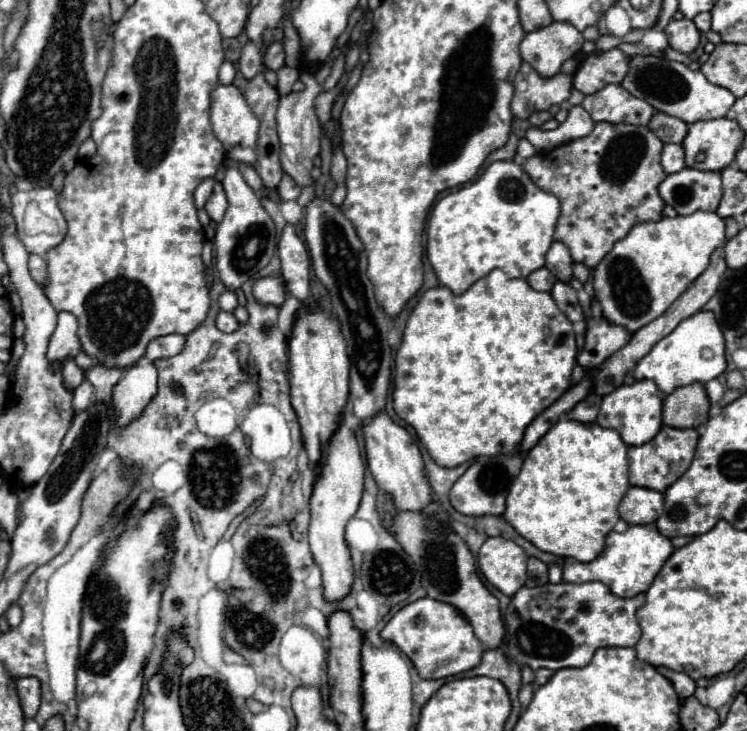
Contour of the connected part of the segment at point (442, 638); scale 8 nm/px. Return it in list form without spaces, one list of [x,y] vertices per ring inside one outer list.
[[[421,598],[403,606],[381,630],[381,638],[399,646],[421,678],[449,678],[475,668],[481,662],[483,644],[473,634],[473,626],[451,604],[437,602],[433,598]]]

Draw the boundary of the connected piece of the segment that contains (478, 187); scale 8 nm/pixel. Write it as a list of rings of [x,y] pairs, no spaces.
[[[499,160],[487,166],[487,170],[471,184],[443,196],[431,212],[427,224],[427,258],[439,278],[439,282],[451,288],[455,294],[463,294],[479,278],[491,270],[501,268],[511,278],[527,278],[533,270],[545,264],[545,254],[553,244],[553,232],[561,212],[559,200],[541,190],[513,160]]]

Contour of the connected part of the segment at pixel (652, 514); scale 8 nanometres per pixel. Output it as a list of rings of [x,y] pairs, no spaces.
[[[631,486],[619,504],[619,514],[627,524],[653,524],[663,514],[663,494]]]

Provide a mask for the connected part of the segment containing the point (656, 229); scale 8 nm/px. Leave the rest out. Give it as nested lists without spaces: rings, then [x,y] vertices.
[[[695,212],[689,216],[661,218],[657,222],[639,222],[629,234],[615,242],[613,250],[599,262],[595,268],[595,298],[601,304],[603,316],[619,326],[625,326],[629,332],[637,332],[657,316],[661,316],[685,290],[687,286],[705,272],[709,266],[711,254],[725,242],[725,220],[717,212]]]

